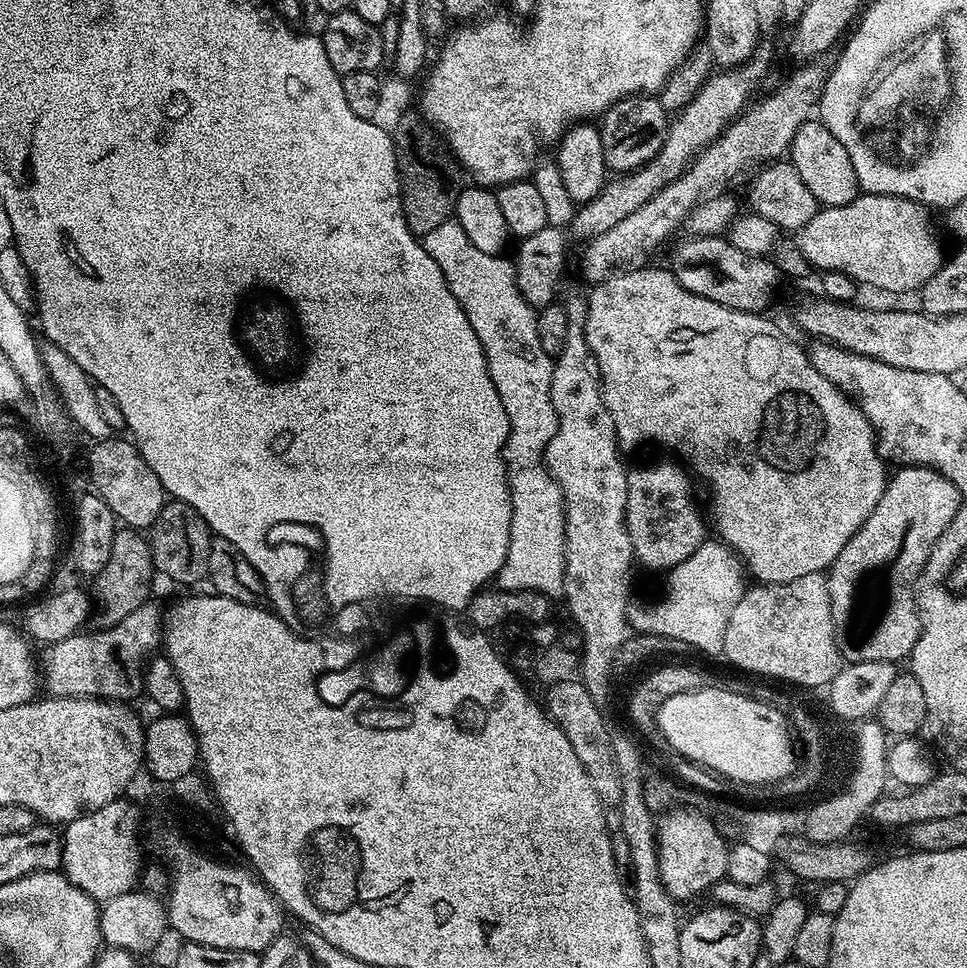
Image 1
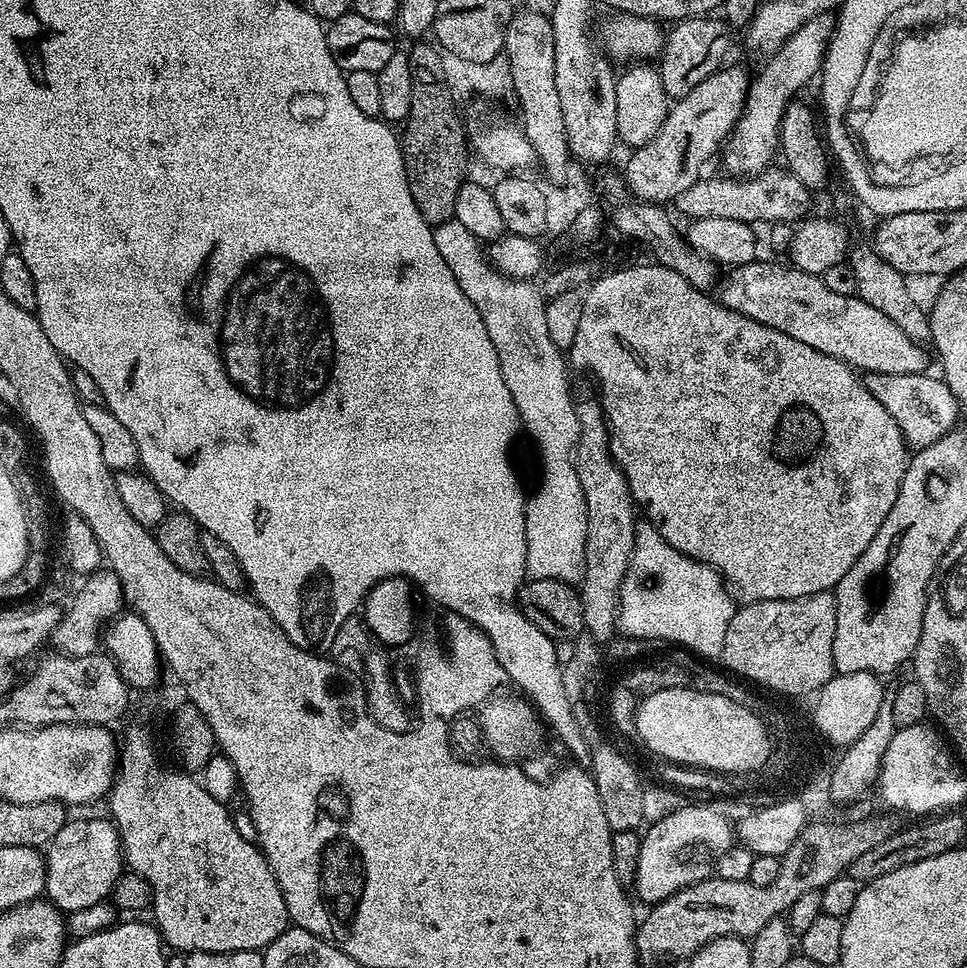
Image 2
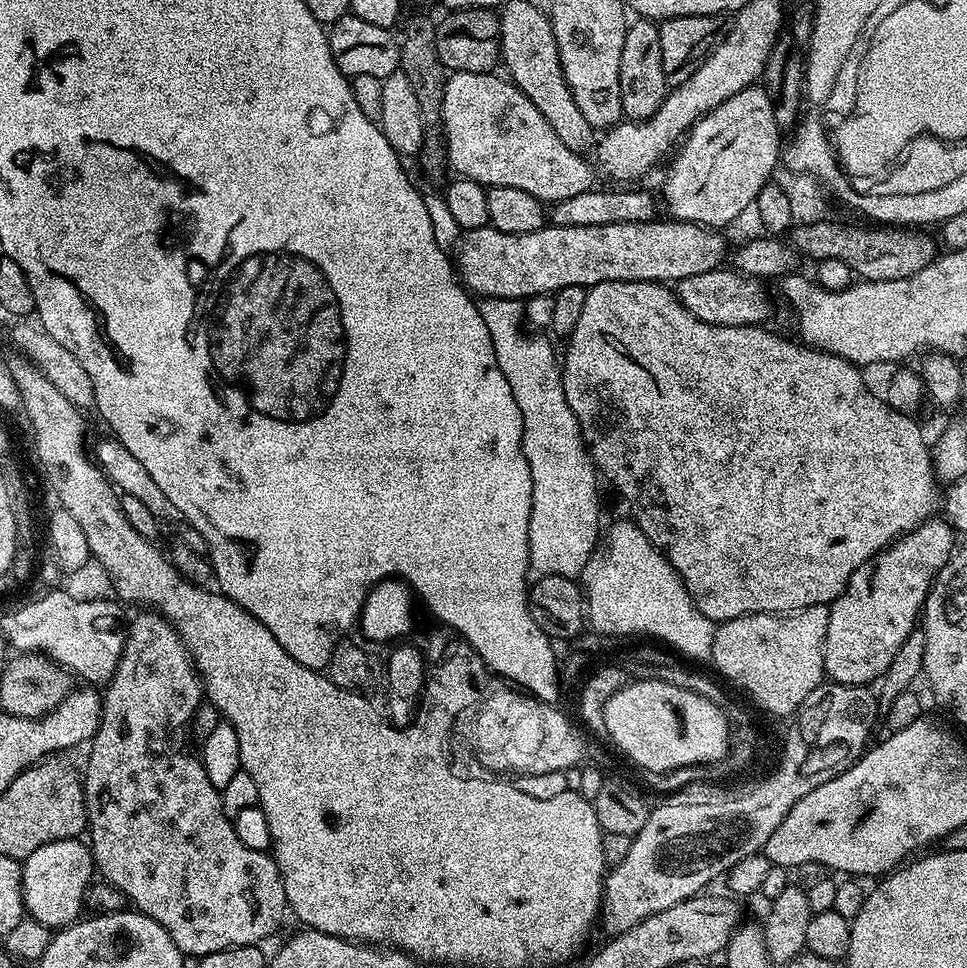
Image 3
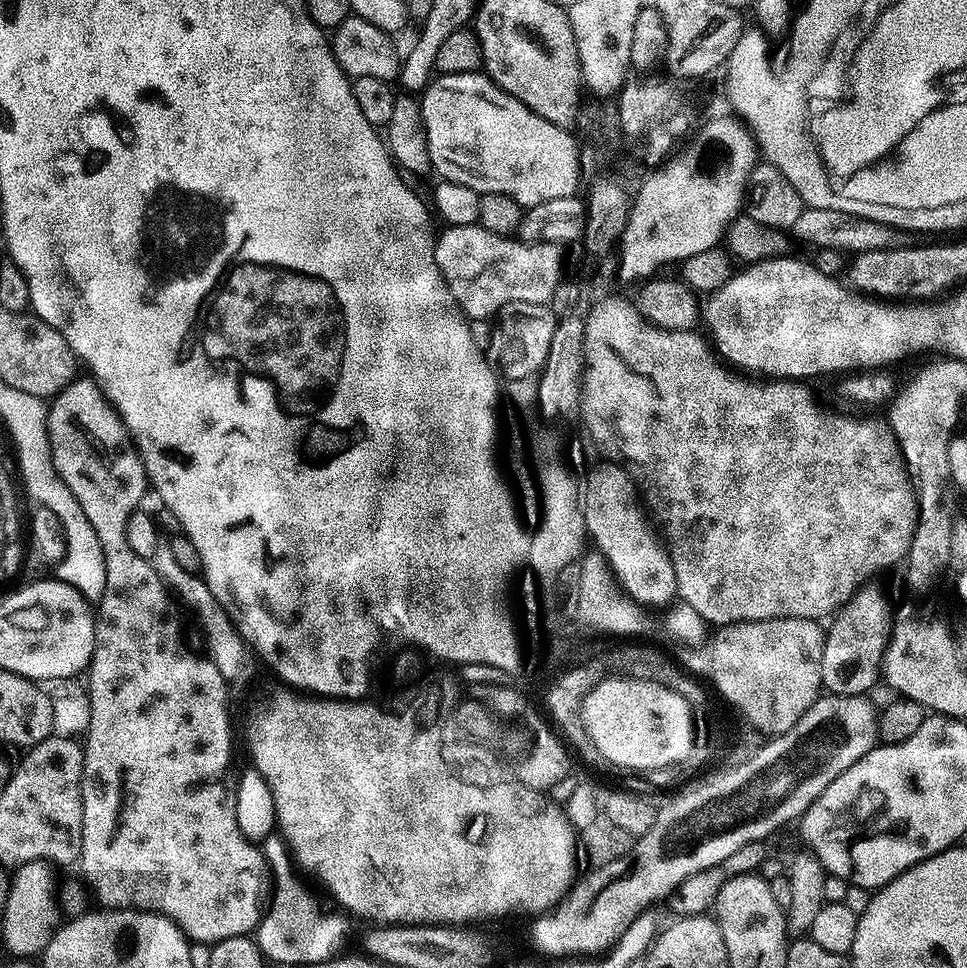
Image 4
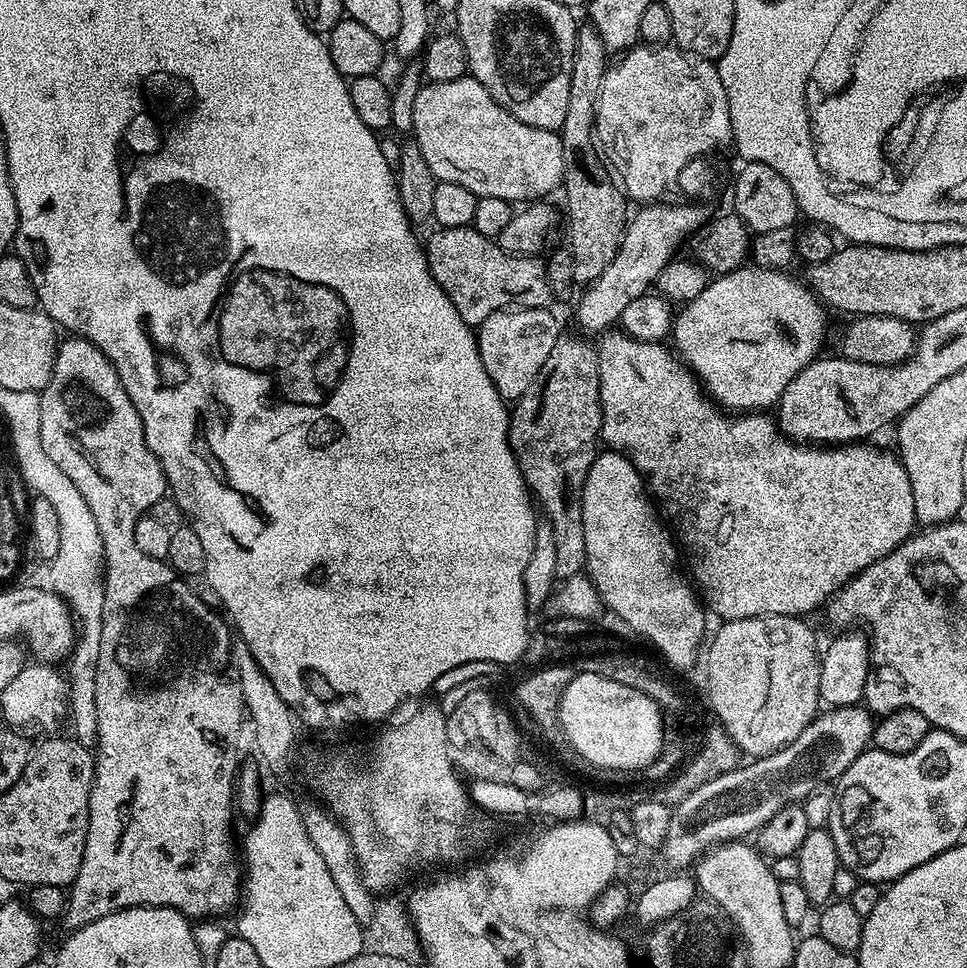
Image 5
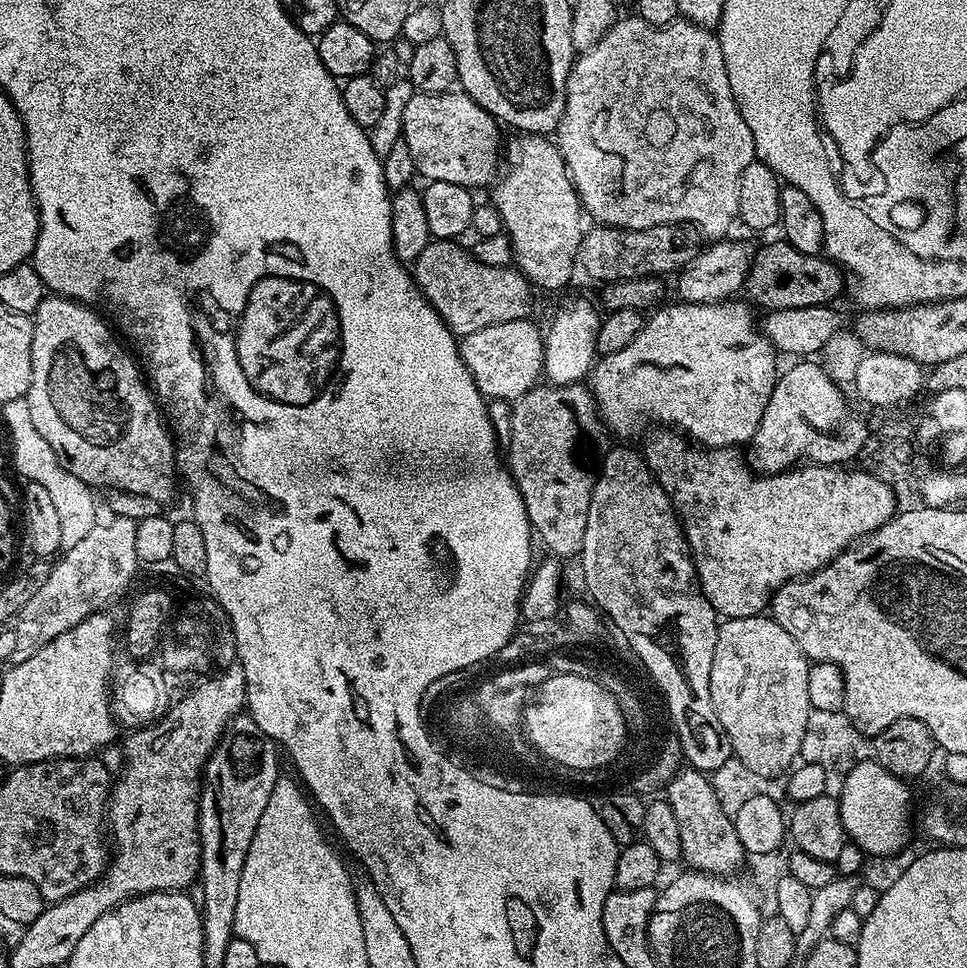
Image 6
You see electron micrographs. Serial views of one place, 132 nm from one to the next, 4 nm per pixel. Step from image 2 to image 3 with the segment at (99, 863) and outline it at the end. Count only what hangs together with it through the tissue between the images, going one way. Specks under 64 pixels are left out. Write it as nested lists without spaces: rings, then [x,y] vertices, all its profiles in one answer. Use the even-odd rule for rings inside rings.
[[[83,839],[46,842],[22,861],[22,886],[27,915],[51,930],[75,924],[85,907],[84,895],[94,880],[92,850]]]

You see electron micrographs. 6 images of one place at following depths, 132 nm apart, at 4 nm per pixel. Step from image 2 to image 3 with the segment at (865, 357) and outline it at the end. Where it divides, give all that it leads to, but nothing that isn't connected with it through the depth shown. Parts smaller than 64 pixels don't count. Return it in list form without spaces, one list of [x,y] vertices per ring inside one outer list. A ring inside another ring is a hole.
[[[721,266],[706,274],[694,274],[690,278],[682,278],[675,285],[676,297],[698,318],[707,324],[718,326],[760,326],[772,312],[772,300],[768,297],[765,285],[759,279],[749,278],[735,270]]]

